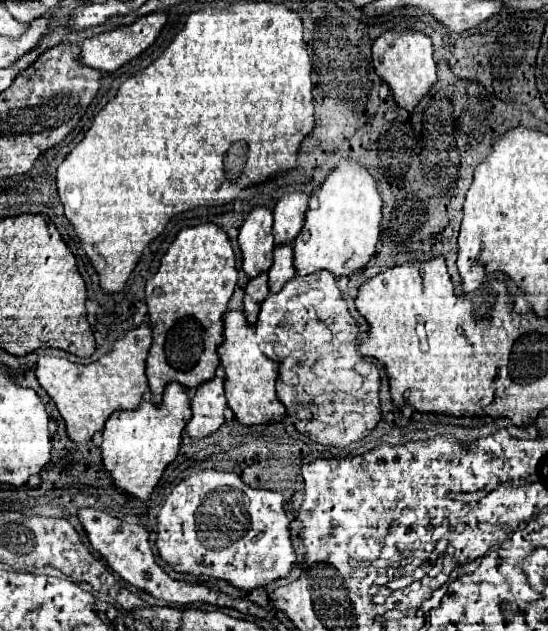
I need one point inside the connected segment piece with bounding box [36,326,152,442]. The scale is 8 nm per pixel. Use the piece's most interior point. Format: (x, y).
(86, 395)

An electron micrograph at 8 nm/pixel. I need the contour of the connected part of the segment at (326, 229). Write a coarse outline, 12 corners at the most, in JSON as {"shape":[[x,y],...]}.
{"shape":[[344,158],[294,240],[296,276],[352,276],[374,256],[382,198]]}

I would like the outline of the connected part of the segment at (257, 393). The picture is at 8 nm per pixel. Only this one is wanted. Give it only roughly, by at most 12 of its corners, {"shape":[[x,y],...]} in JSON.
{"shape":[[226,312],[228,406],[242,426],[282,422],[278,364],[244,312]]}

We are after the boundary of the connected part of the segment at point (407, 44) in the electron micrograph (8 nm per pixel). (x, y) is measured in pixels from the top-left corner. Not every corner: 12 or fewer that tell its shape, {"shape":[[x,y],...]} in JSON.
{"shape":[[384,32],[372,64],[400,108],[414,112],[436,82],[422,32]]}

